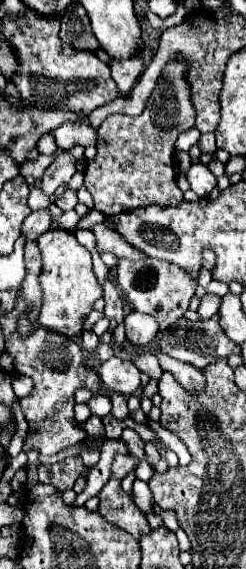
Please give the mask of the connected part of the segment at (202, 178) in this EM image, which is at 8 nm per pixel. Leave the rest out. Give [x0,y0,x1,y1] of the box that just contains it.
[186,163,216,197]

